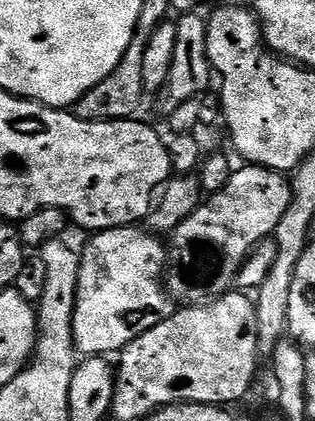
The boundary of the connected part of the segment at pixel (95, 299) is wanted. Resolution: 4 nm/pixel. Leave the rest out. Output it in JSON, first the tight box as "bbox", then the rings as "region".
{"bbox":[74,227,172,355],"region":[[[127,227],[124,229],[104,229],[93,234],[94,237],[86,245],[86,250],[81,250],[82,266],[80,267],[80,283],[78,284],[78,294],[76,295],[76,307],[74,308],[74,344],[77,352],[82,355],[111,355],[117,354],[125,349],[128,343],[132,343],[140,335],[144,335],[144,331],[148,331],[152,327],[156,327],[156,323],[160,323],[164,319],[168,319],[172,312],[171,294],[168,292],[167,286],[164,284],[164,274],[168,264],[168,249],[164,244],[161,236],[155,235],[142,227]]]}

